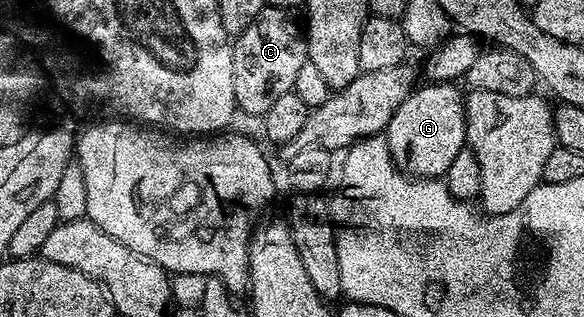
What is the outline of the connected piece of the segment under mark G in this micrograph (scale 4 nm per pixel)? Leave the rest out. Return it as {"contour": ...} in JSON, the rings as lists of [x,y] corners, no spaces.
{"contour":[[[428,82],[417,87],[394,110],[390,118],[388,127],[384,129],[382,135],[384,141],[388,143],[388,153],[392,155],[392,162],[401,172],[421,180],[430,180],[443,177],[446,170],[450,170],[450,162],[454,162],[454,157],[466,147],[468,138],[468,118],[464,114],[465,93],[456,89],[457,85],[452,82]]]}

